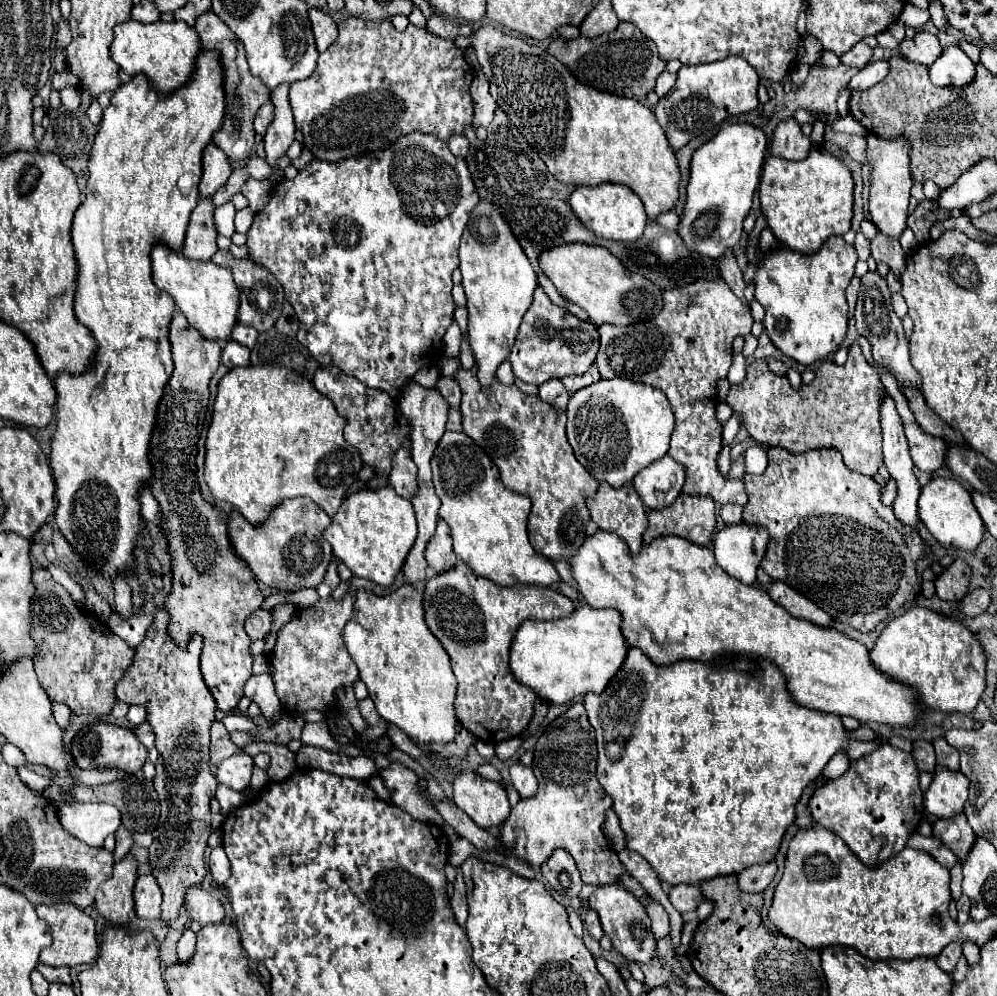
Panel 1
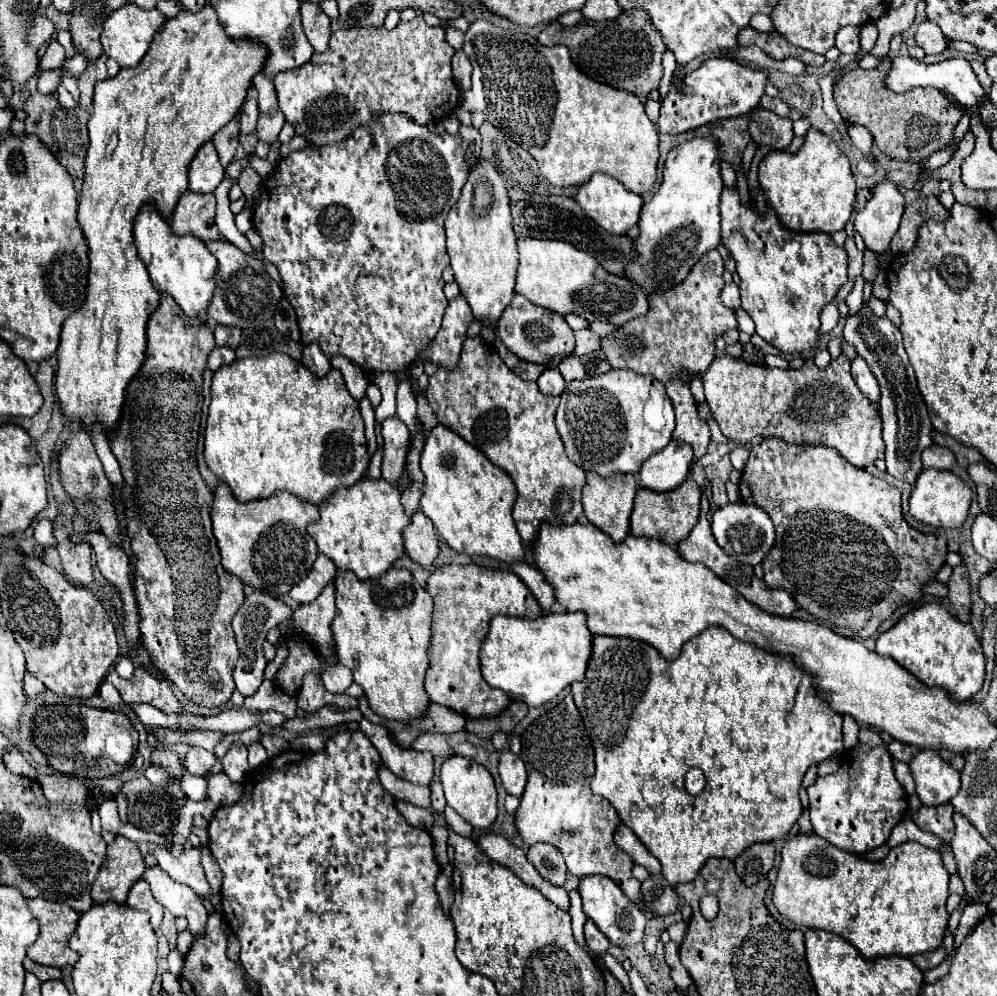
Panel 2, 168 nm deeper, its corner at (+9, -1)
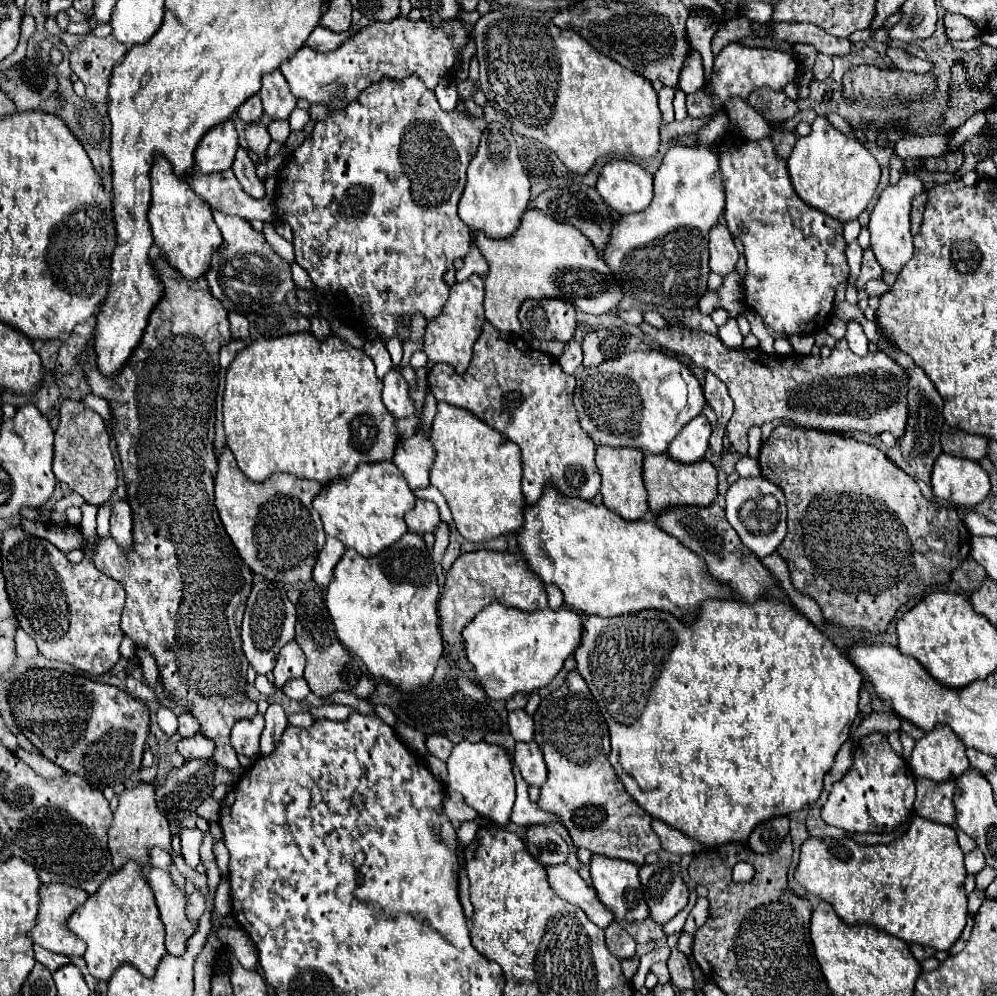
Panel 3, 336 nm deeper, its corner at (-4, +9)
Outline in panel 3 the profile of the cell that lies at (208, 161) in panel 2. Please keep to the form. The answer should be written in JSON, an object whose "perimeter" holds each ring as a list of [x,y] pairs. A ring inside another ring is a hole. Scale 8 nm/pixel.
{"perimeter":[[[223,122],[211,128],[195,150],[195,166],[203,174],[215,174],[229,170],[237,152],[237,132],[233,122]]]}

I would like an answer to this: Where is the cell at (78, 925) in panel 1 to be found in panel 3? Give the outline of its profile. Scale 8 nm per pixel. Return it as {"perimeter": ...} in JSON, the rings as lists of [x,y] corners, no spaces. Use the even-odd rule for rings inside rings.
{"perimeter":[[[41,884],[39,888],[39,896],[41,896],[41,906],[39,906],[39,918],[37,918],[37,926],[29,932],[31,940],[39,946],[43,946],[49,952],[55,954],[65,954],[69,958],[73,956],[83,956],[85,954],[85,942],[81,938],[77,938],[69,928],[67,928],[67,920],[71,918],[71,914],[89,898],[81,888],[73,888],[69,884]]]}

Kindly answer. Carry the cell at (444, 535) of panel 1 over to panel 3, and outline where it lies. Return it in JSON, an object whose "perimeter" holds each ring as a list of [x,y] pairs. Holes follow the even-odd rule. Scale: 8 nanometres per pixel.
{"perimeter":[[[417,500],[415,508],[409,514],[405,514],[405,522],[407,522],[409,532],[413,534],[423,536],[427,532],[435,532],[435,528],[441,522],[439,508],[431,500]]]}

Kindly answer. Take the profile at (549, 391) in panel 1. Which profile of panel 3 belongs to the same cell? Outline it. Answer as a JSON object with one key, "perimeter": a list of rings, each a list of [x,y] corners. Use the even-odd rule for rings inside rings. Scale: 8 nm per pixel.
{"perimeter":[[[571,340],[567,346],[565,346],[565,350],[563,350],[563,354],[559,356],[559,366],[565,370],[565,374],[575,374],[577,370],[579,370],[579,366],[581,366],[581,360],[583,360],[583,354],[581,354],[581,344],[577,344],[575,340]]]}

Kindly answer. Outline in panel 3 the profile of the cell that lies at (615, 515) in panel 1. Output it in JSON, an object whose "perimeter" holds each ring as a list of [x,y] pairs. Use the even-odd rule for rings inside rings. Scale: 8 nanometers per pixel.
{"perimeter":[[[597,446],[595,462],[597,462],[599,474],[603,478],[603,482],[601,482],[603,504],[627,522],[643,520],[643,516],[649,512],[649,506],[647,506],[647,490],[645,490],[643,478],[641,478],[641,474],[643,474],[643,454],[641,454],[641,450],[637,452],[633,448]]]}

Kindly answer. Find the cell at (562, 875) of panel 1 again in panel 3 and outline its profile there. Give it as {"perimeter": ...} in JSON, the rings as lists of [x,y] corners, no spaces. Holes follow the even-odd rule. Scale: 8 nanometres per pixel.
{"perimeter":[[[529,826],[527,842],[529,854],[541,864],[565,864],[569,854],[569,844],[555,832],[545,826]]]}

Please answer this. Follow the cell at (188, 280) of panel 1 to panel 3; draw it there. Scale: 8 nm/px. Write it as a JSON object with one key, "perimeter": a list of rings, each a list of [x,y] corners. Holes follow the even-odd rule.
{"perimeter":[[[157,158],[151,170],[151,206],[147,212],[147,220],[151,224],[153,240],[159,246],[165,260],[175,266],[187,280],[195,282],[197,278],[205,278],[211,268],[211,256],[221,248],[223,238],[213,222],[213,214],[209,204],[197,200],[189,184],[177,178],[171,170],[171,164],[163,158]]]}

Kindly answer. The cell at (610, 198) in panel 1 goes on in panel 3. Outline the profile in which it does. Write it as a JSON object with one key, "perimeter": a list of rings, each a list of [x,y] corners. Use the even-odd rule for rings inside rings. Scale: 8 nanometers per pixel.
{"perimeter":[[[609,160],[597,178],[597,192],[617,214],[645,210],[653,200],[653,176],[631,160]]]}

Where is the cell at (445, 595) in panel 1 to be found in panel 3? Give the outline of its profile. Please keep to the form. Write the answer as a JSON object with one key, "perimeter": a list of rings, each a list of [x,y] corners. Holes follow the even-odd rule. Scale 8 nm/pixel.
{"perimeter":[[[477,550],[477,552],[469,552],[469,554],[461,554],[453,566],[449,568],[447,576],[445,576],[445,584],[443,584],[443,594],[439,600],[439,628],[441,628],[441,636],[443,642],[447,644],[447,652],[445,652],[445,660],[447,664],[453,662],[465,676],[469,676],[469,680],[477,686],[481,686],[477,682],[475,670],[469,664],[467,656],[465,656],[465,640],[463,640],[463,628],[475,618],[475,614],[483,608],[489,606],[493,602],[511,606],[511,608],[521,608],[521,610],[541,610],[547,608],[547,594],[543,588],[543,582],[537,578],[537,574],[533,574],[527,566],[527,562],[513,552],[491,552],[491,550]]]}

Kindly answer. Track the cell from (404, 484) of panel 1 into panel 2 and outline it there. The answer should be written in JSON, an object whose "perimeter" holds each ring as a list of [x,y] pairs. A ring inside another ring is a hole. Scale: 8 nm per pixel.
{"perimeter":[[[398,416],[386,418],[380,426],[382,426],[382,438],[384,438],[382,478],[396,484],[396,480],[404,472],[410,432],[408,432],[408,426]]]}

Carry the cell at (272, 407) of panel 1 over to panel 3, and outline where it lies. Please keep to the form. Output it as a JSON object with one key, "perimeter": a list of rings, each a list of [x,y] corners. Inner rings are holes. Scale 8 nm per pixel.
{"perimeter":[[[289,334],[281,336],[275,340],[255,340],[247,344],[245,350],[237,354],[237,358],[231,362],[227,370],[227,388],[225,388],[225,400],[223,400],[223,426],[225,426],[225,436],[227,436],[227,446],[235,454],[235,460],[241,468],[241,472],[253,480],[253,482],[265,482],[275,472],[289,472],[297,478],[307,478],[315,480],[319,484],[327,484],[335,478],[343,478],[353,474],[353,470],[361,462],[385,462],[393,458],[393,450],[397,444],[397,432],[395,432],[395,418],[385,410],[385,404],[381,402],[381,380],[375,376],[375,366],[373,360],[363,352],[357,350],[345,342],[341,342],[337,336],[331,336],[329,342],[317,342],[313,334]]]}

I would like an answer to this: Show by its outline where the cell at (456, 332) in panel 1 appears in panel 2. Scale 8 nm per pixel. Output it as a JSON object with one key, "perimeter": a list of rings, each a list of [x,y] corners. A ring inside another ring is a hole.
{"perimeter":[[[480,336],[468,338],[462,348],[460,362],[456,370],[438,370],[430,376],[428,388],[426,388],[426,400],[432,406],[436,418],[440,424],[452,428],[456,434],[460,434],[466,442],[476,446],[480,452],[484,452],[492,464],[504,468],[516,488],[518,498],[514,502],[514,522],[518,528],[518,534],[522,536],[524,544],[532,544],[540,522],[552,522],[552,524],[574,524],[576,518],[582,514],[582,488],[586,484],[584,470],[572,460],[568,460],[564,452],[564,442],[560,440],[560,434],[556,432],[554,414],[556,414],[556,400],[558,396],[544,396],[538,392],[536,382],[526,382],[520,376],[516,376],[498,356],[494,344],[484,342]]]}

